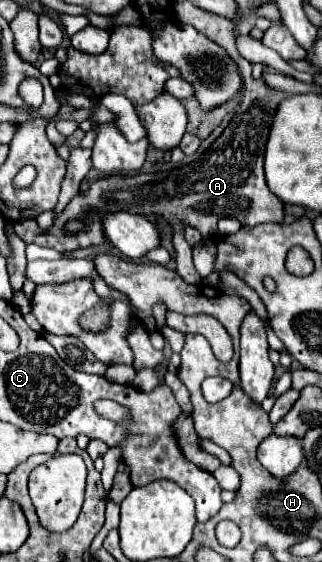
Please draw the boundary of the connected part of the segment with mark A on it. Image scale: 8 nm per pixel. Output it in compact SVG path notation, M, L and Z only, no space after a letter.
M245 75L245 93L239 111L233 115L225 131L195 161L171 171L103 177L95 181L87 193L77 193L69 201L63 213L55 219L51 231L41 231L35 221L17 221L17 237L25 243L37 243L65 253L105 243L107 237L101 221L101 215L105 213L131 211L137 215L153 215L173 229L177 273L185 283L201 283L203 279L191 259L191 245L184 238L185 227L195 227L205 237L213 237L217 235L217 221L223 217L233 217L247 227L283 221L283 203L269 191L263 177L263 155L273 117L285 97L283 91L269 87L263 79L251 79L251 75Z

